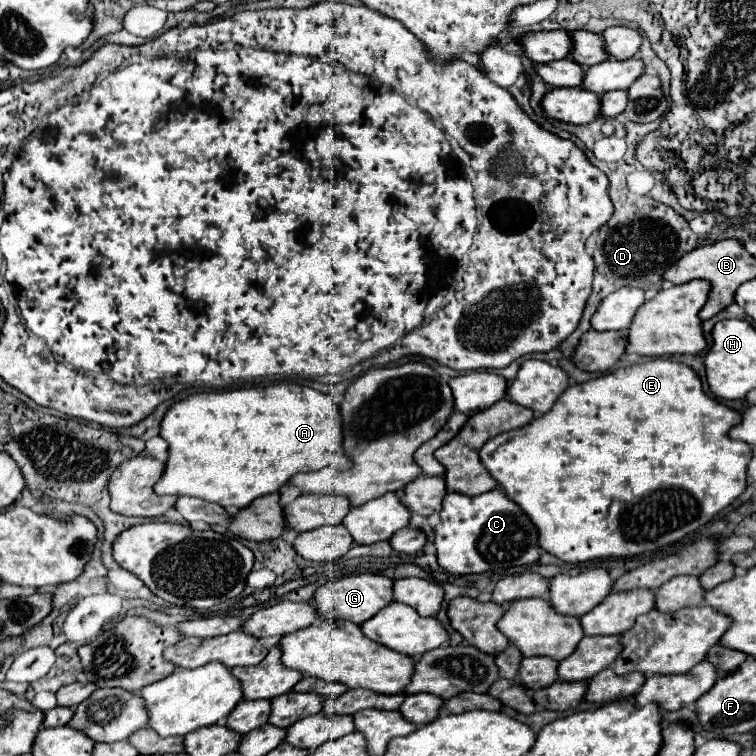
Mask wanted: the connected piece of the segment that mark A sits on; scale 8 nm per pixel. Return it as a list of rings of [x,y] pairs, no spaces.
[[[292,382],[274,383],[267,387],[251,386],[230,392],[200,392],[172,404],[160,424],[160,436],[168,444],[168,460],[164,474],[154,484],[156,494],[174,490],[182,494],[172,496],[194,496],[206,502],[222,504],[226,510],[246,508],[254,498],[278,492],[294,474],[314,472],[324,467],[337,470],[337,458],[329,458],[328,446],[332,432],[340,434],[340,468],[348,468],[350,460],[342,450],[342,420],[338,406],[322,392],[310,386],[298,386]]]

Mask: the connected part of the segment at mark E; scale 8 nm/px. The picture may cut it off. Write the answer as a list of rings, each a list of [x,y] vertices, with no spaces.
[[[648,360],[644,364],[636,366],[626,366],[618,368],[614,372],[602,374],[598,378],[592,378],[582,384],[572,384],[568,386],[560,398],[554,402],[552,410],[534,418],[526,426],[518,430],[510,430],[504,434],[498,434],[490,438],[482,448],[480,448],[480,462],[482,466],[490,472],[490,476],[498,482],[498,488],[514,500],[514,504],[520,506],[520,510],[532,520],[532,524],[538,530],[538,546],[552,556],[560,558],[562,562],[588,562],[588,560],[598,560],[598,558],[632,558],[644,552],[654,552],[662,546],[674,544],[676,540],[684,538],[686,534],[698,530],[706,522],[710,522],[720,510],[730,506],[746,488],[746,464],[752,458],[752,448],[746,442],[730,440],[728,438],[728,428],[740,422],[740,414],[726,408],[724,404],[716,402],[710,398],[704,388],[700,378],[688,368],[686,364],[672,362],[672,360]]]

